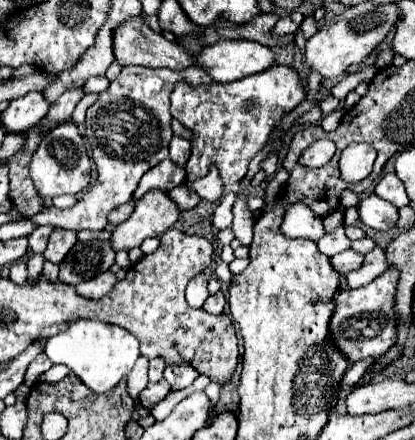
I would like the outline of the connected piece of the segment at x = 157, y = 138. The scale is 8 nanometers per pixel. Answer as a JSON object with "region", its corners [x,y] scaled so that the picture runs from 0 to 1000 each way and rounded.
{"region":[[[301,150],[210,250],[205,309],[219,327],[219,355],[234,377],[234,409],[224,427],[195,436],[176,473],[147,477],[133,468],[108,468],[70,500],[89,514],[113,509],[128,518],[166,518],[186,527],[200,518],[248,523],[258,509],[258,486],[296,459],[316,455],[340,400],[398,364],[398,355],[407,355],[407,323],[417,314],[407,218],[431,186],[455,186],[465,200],[508,191],[504,168],[475,150],[451,150],[446,159]]]}

